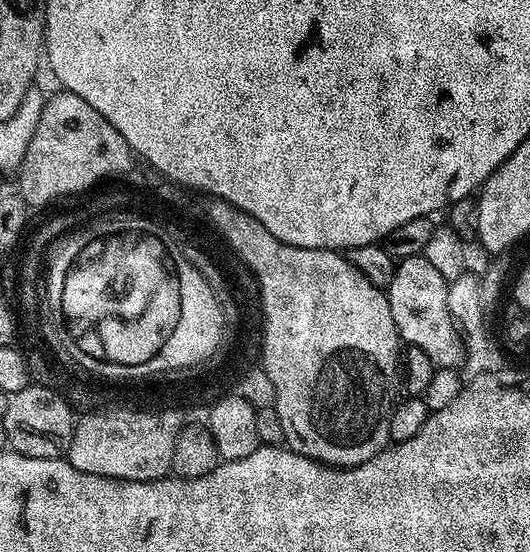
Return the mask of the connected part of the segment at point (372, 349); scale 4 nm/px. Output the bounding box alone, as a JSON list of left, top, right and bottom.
[211,204,402,467]

